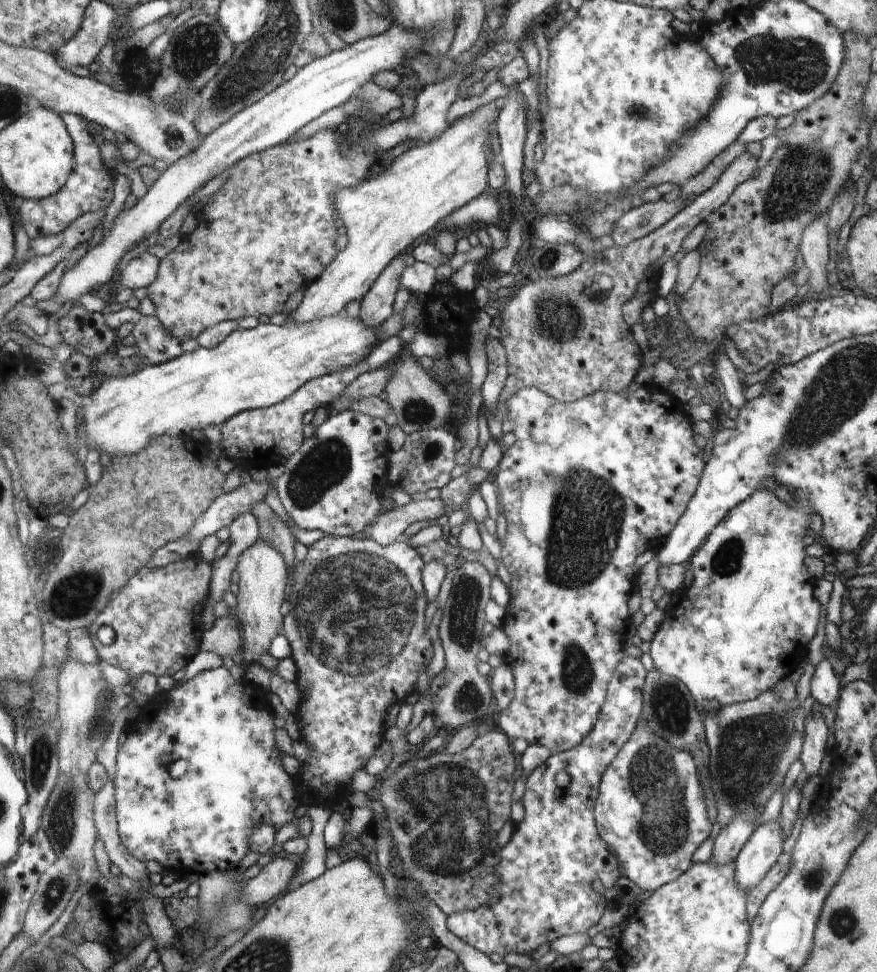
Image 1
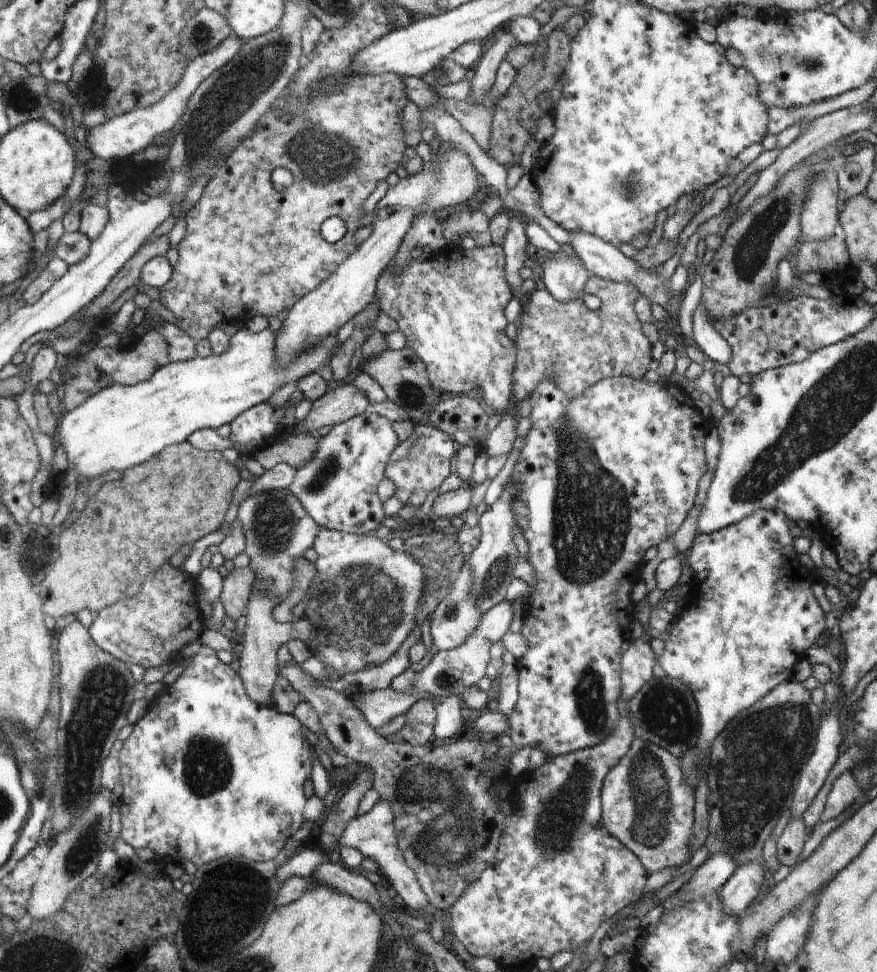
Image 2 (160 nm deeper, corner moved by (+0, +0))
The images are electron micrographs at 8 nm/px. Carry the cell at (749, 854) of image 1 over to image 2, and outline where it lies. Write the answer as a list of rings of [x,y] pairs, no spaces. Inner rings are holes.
[[[758,863],[740,865],[718,892],[722,910],[730,917],[742,917],[760,892],[766,869]]]

